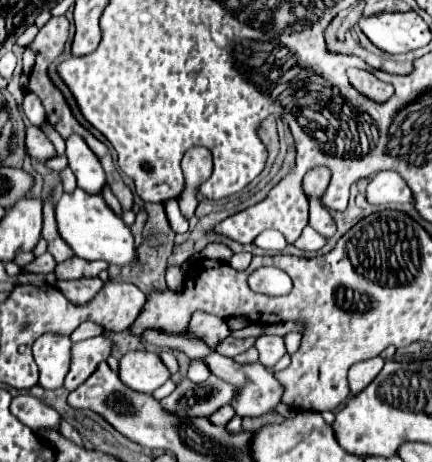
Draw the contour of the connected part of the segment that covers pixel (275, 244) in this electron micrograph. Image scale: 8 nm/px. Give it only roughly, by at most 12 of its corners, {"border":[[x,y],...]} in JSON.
{"border":[[263,231],[255,245],[281,251],[287,241],[279,231]]}

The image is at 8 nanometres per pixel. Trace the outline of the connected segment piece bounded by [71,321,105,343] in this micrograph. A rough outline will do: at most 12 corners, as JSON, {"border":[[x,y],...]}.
{"border":[[87,321],[73,331],[71,341],[105,333],[101,325]]}

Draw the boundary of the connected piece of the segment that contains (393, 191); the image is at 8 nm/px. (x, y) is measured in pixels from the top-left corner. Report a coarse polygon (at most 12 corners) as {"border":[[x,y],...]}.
{"border":[[381,171],[367,187],[373,205],[413,203],[395,171]]}

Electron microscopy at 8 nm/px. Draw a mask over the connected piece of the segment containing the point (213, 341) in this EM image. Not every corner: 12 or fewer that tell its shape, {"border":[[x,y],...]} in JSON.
{"border":[[195,311],[189,329],[209,347],[229,335],[225,319]]}

